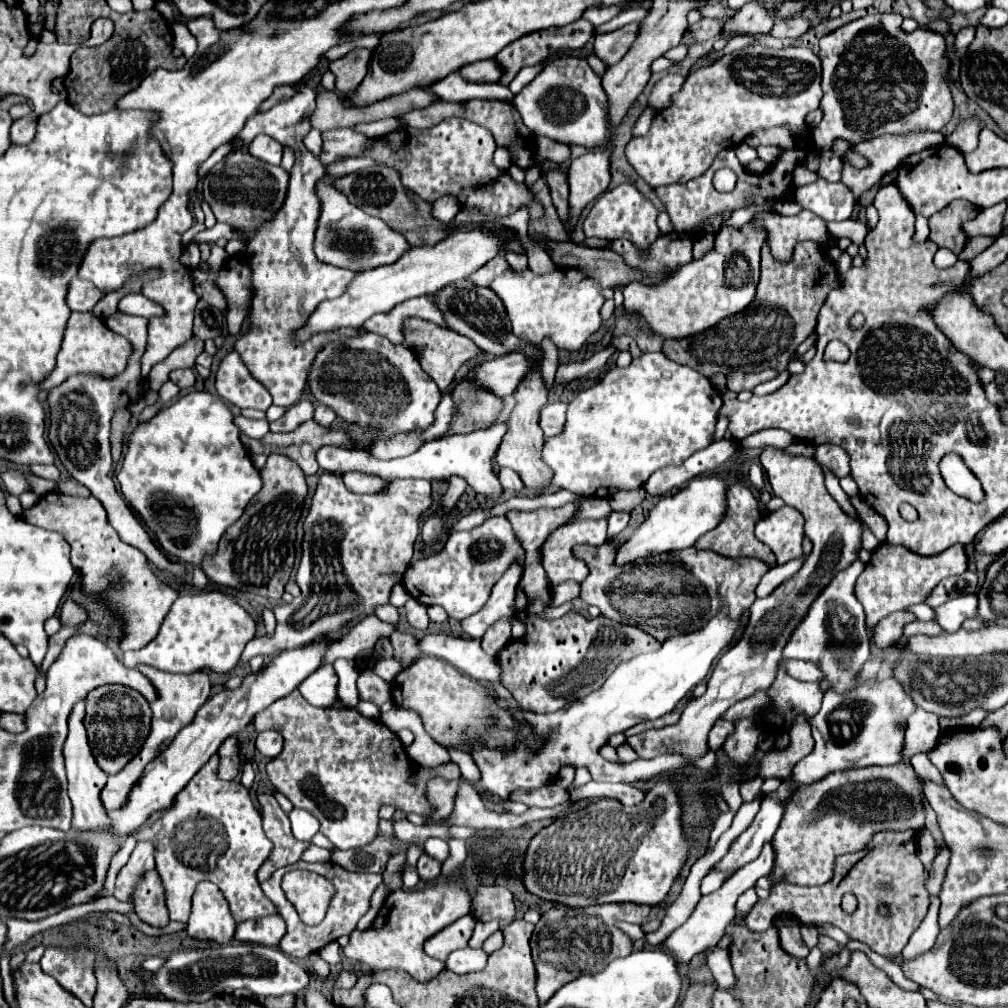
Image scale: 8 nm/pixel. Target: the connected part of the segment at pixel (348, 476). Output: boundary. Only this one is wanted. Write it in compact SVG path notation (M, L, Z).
M346 472L342 474L344 484L358 494L366 494L366 492L378 492L382 490L388 482L384 482L382 478L376 476L368 476L368 474L360 474L360 472Z

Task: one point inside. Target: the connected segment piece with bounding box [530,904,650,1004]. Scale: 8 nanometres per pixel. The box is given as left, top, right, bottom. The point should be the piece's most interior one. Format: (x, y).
(567, 942)

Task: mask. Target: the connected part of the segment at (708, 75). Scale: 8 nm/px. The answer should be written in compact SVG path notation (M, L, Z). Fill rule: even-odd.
M748 46L732 54L724 54L714 64L700 66L696 72L686 76L680 92L672 96L670 106L656 112L650 132L646 136L640 136L628 142L626 158L636 170L636 174L654 188L698 178L710 168L714 156L720 150L736 148L754 130L788 126L792 128L792 132L804 132L806 130L804 116L810 110L816 110L822 100L820 74L822 74L820 58L808 48L788 46L788 48L772 50L764 46Z

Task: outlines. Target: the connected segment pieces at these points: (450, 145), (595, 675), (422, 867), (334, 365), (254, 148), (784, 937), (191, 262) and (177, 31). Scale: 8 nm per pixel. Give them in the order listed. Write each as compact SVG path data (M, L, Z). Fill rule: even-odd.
M448 118L428 130L404 126L396 132L382 136L370 150L366 150L366 146L368 138L350 128L328 130L322 134L320 162L330 164L338 156L370 156L378 164L398 170L404 186L416 192L426 202L434 202L444 194L454 194L464 208L480 206L486 214L506 216L518 210L522 204L528 204L532 218L542 216L542 206L538 198L524 184L516 184L508 176L508 172L496 170L496 166L492 164L492 154L496 150L492 134L486 128L464 118Z
M570 502L560 508L538 508L538 510L510 510L506 518L510 520L514 532L520 536L526 550L526 570L518 584L516 594L516 618L526 624L526 636L520 640L508 642L500 652L502 666L502 684L512 692L516 702L524 710L532 712L556 712L558 704L566 704L576 698L584 698L592 690L598 690L612 670L630 660L636 654L654 652L660 648L660 642L650 634L634 628L622 626L618 622L608 622L608 618L598 616L588 620L580 614L568 612L558 620L542 620L538 612L550 604L552 594L540 564L540 546L560 524L568 522L578 508L578 502Z
M426 852L418 858L418 864L416 864L418 872L420 872L420 878L422 880L434 880L438 874L440 874L440 862L438 860L432 860Z
M362 334L356 338L348 338L342 344L336 342L336 344L328 344L326 348L322 348L312 364L308 384L318 402L332 408L346 422L376 428L380 432L378 438L430 426L434 420L434 410L440 402L438 386L420 368L414 352L408 350L406 346L394 346L392 342L388 342L386 338L378 334Z
M256 136L248 148L248 152L268 164L280 164L284 146L278 140L272 140L272 136Z
M780 928L778 930L778 938L780 938L780 946L782 950L792 956L792 958L806 958L808 956L808 946L804 944L802 936L800 936L800 928Z
M188 244L182 252L182 264L190 266L190 268L196 268L200 264L200 250L196 244Z
M176 22L176 24L172 26L172 32L174 32L174 46L180 48L186 58L190 58L190 56L194 54L194 50L196 50L196 38L194 38L194 36L188 32L188 28L186 28L184 24L180 24L180 22Z

